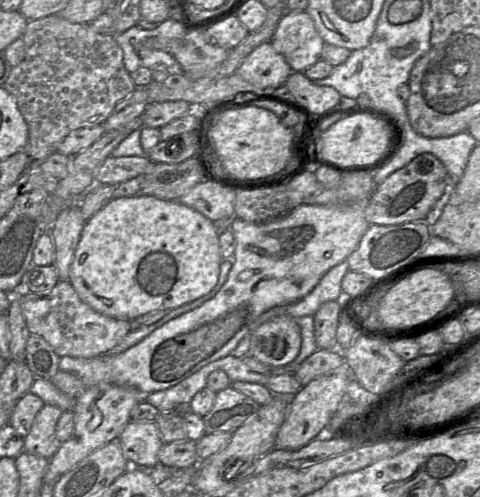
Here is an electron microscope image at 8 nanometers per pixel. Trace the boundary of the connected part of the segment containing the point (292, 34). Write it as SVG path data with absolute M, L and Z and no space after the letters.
M306 10L286 11L278 21L270 42L292 71L303 73L321 59L325 43Z

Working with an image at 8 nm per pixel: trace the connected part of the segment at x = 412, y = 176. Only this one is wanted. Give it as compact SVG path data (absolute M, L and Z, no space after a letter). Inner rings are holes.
M430 153L420 154L377 184L365 208L366 219L370 225L397 225L424 220L448 184L449 174L442 162Z

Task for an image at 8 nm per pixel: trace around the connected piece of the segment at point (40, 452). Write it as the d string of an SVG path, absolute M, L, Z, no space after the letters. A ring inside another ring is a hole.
M44 405L36 415L30 432L24 437L25 452L51 459L61 442L56 437L56 424L63 411L53 405Z

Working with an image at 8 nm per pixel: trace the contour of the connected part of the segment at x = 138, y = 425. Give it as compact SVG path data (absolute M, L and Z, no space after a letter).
M130 421L118 440L131 467L152 467L159 464L158 454L164 442L156 421Z

